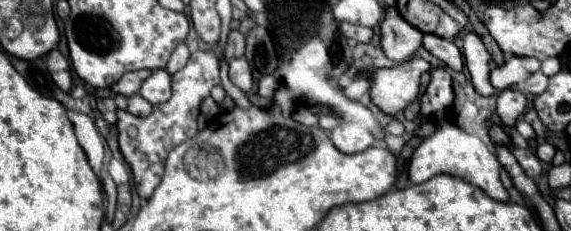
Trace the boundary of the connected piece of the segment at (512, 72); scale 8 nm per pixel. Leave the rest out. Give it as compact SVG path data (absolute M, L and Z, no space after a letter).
M508 56L504 66L490 70L490 84L496 90L506 90L506 88L510 88L514 84L524 82L526 78L530 78L538 70L540 70L540 62L534 60L534 58Z

